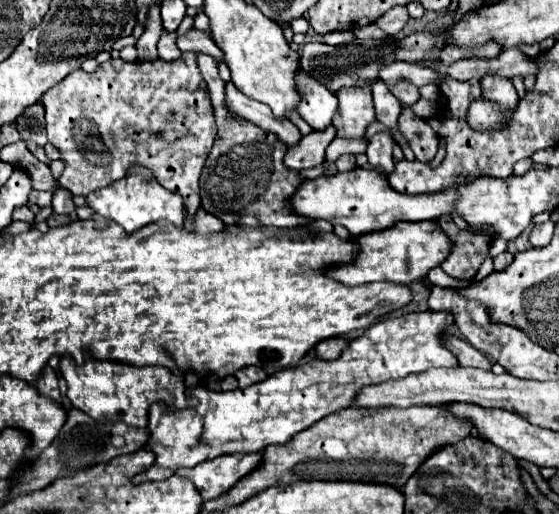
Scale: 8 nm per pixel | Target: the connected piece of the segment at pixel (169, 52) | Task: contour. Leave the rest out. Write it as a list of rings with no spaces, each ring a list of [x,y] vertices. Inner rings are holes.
[[[162,33],[158,41],[158,57],[164,61],[172,61],[180,57],[180,49],[176,47],[176,33]]]

